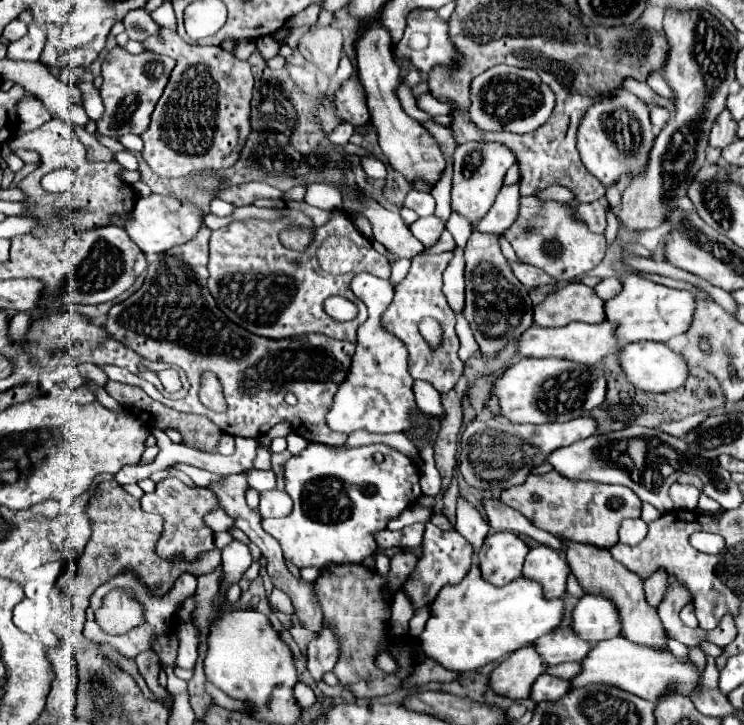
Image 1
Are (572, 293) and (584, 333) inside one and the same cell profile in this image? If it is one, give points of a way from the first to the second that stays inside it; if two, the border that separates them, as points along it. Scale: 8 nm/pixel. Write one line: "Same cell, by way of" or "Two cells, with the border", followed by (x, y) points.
Two cells, with the border (534, 325), (549, 328), (558, 328), (568, 326), (571, 322), (598, 324), (599, 322), (604, 322), (606, 319)

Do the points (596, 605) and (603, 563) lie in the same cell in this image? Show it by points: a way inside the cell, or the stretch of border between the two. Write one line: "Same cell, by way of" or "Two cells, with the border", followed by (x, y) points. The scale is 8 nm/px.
Two cells, with the border (586, 593), (603, 595), (605, 596), (605, 598), (608, 598), (609, 600), (613, 601), (613, 604), (617, 607), (617, 610), (621, 615), (621, 635)

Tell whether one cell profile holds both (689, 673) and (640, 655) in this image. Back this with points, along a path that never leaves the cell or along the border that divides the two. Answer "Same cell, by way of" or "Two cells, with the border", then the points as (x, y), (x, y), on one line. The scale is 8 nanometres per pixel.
Same cell, by way of (677, 672)

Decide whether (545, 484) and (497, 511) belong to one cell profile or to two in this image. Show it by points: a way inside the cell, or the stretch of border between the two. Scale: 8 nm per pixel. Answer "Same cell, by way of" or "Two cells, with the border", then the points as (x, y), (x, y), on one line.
Two cells, with the border (500, 499), (507, 506), (511, 506), (511, 508), (521, 512), (537, 528), (550, 532), (553, 536), (560, 539)

